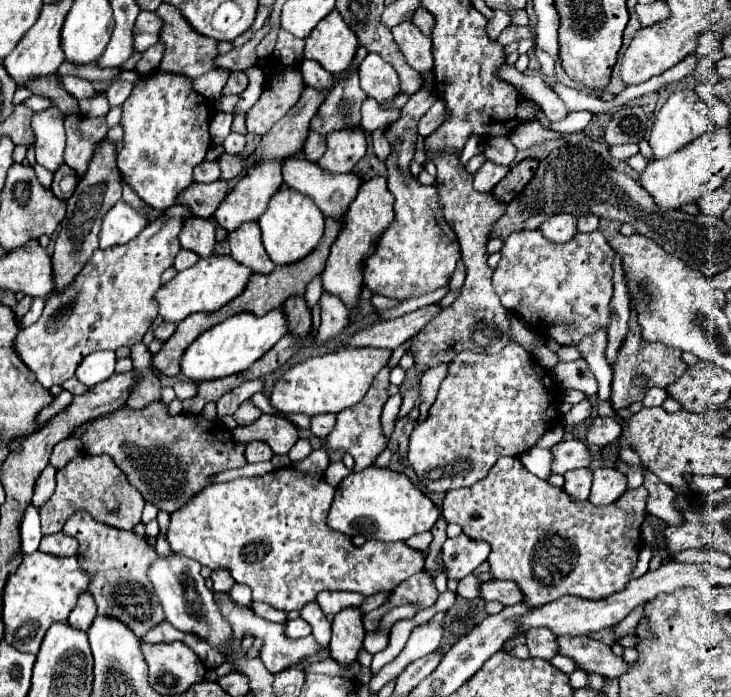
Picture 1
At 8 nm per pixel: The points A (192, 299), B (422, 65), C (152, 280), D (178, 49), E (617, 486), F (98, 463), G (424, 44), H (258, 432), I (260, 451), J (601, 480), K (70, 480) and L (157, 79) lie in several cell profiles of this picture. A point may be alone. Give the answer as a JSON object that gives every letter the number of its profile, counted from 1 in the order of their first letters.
{"A":1,"B":2,"C":3,"D":4,"E":5,"F":6,"G":2,"H":7,"I":8,"J":5,"K":6,"L":9}

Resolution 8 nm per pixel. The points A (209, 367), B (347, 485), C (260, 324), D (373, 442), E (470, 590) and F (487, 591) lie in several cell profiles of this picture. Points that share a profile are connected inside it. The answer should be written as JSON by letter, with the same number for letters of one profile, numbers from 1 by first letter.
{"A":1,"B":2,"C":1,"D":3,"E":4,"F":5}

